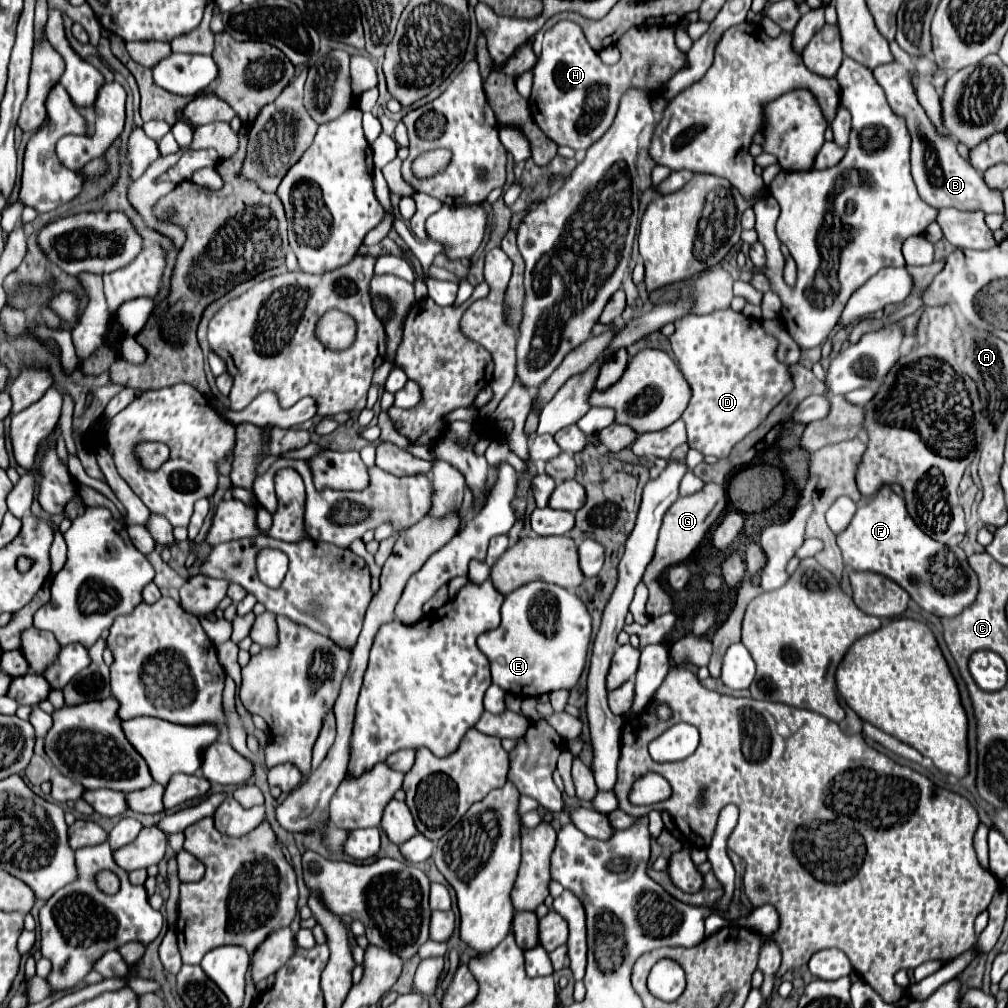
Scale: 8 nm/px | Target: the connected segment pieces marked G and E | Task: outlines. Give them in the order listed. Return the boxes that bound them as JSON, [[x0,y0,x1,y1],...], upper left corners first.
[[642,483,726,617],[478,581,592,699]]

